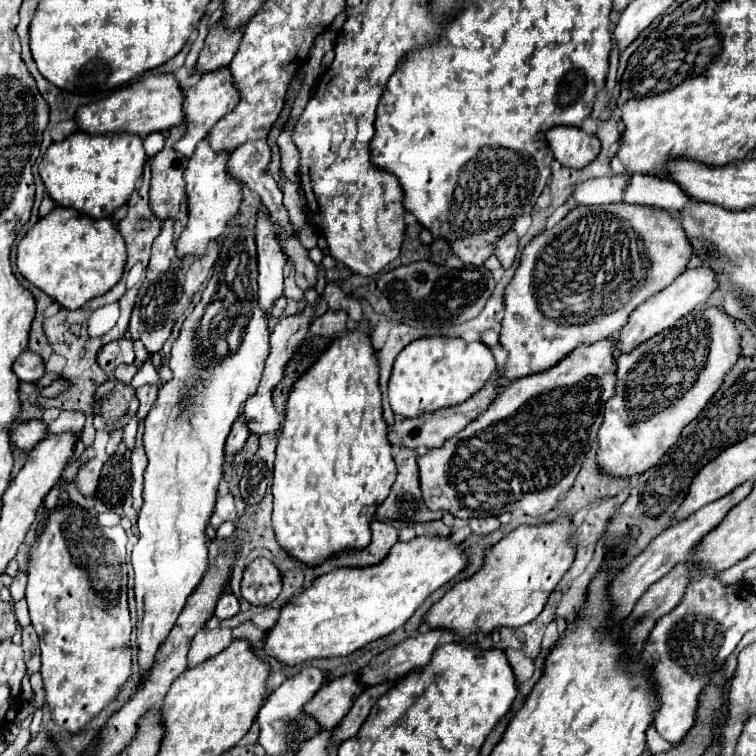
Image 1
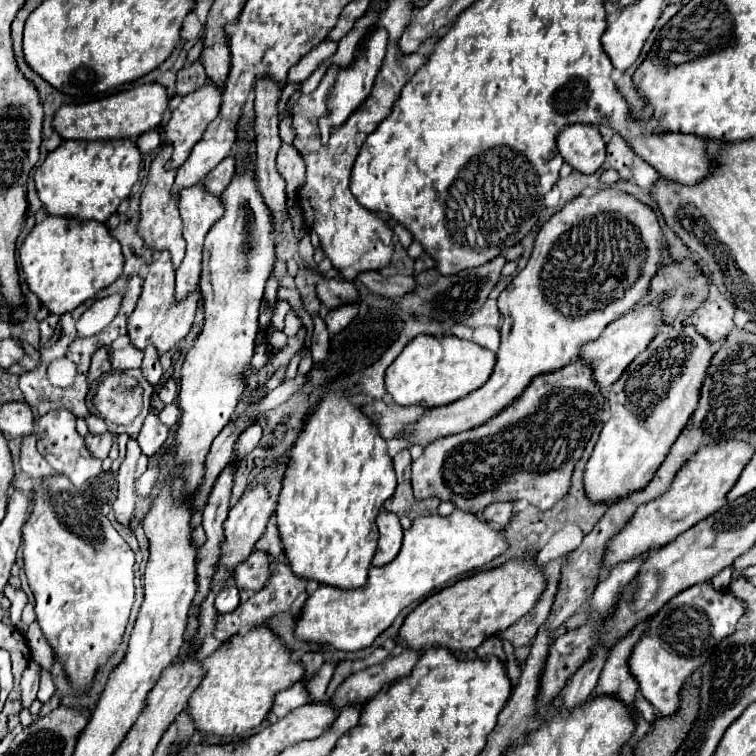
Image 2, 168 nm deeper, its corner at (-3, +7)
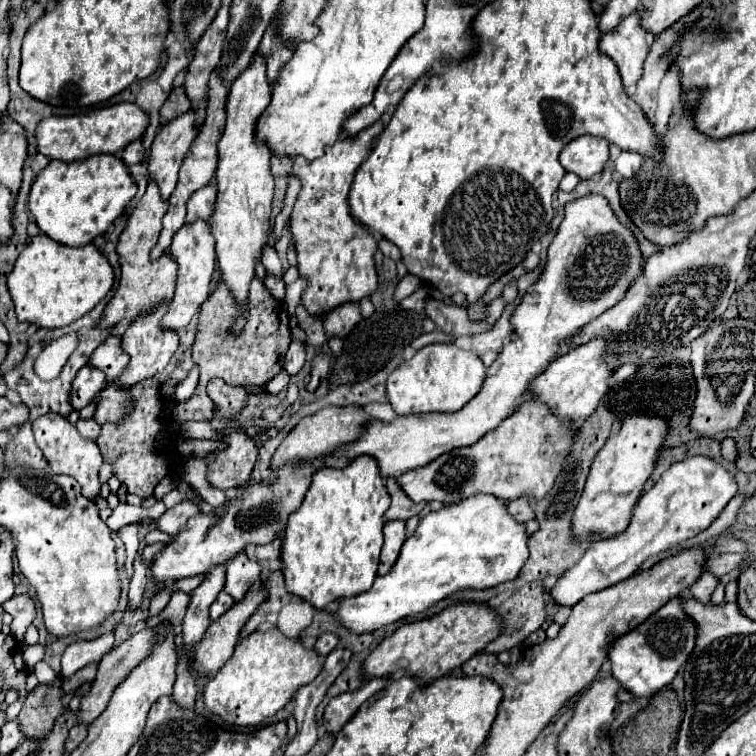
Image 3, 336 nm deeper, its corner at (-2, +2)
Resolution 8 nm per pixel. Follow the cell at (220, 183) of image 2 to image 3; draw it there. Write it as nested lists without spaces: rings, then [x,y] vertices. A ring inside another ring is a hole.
[[[211,181],[209,185],[205,185],[201,191],[195,191],[189,201],[187,201],[187,223],[195,221],[195,219],[209,219],[209,215],[213,213],[215,207],[215,195],[217,187],[215,181]]]

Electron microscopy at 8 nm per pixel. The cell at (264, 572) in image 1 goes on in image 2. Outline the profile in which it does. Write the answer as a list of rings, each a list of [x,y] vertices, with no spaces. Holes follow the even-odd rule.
[[[254,550],[242,564],[238,564],[238,570],[234,570],[234,580],[240,590],[252,590],[258,592],[266,586],[270,578],[270,560],[266,552]]]

